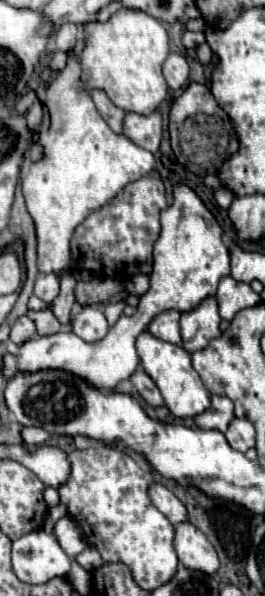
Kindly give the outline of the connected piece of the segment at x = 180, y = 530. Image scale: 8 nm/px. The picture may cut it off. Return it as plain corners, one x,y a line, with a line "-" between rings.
191,522
175,524
175,552
179,556
179,562
191,570
213,574
219,568
215,548
207,536

